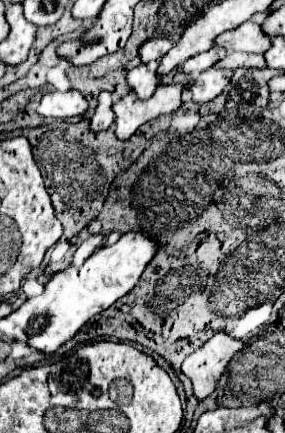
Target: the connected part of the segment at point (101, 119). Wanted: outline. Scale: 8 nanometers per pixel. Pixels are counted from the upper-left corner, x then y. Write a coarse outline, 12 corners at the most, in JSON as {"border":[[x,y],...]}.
{"border":[[100,92],[90,118],[92,132],[106,130],[114,122],[110,92]]}

